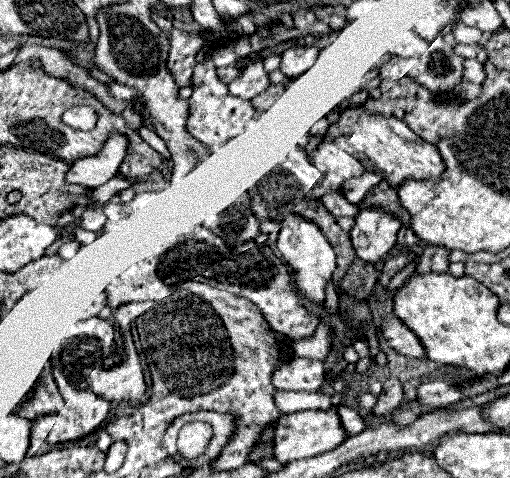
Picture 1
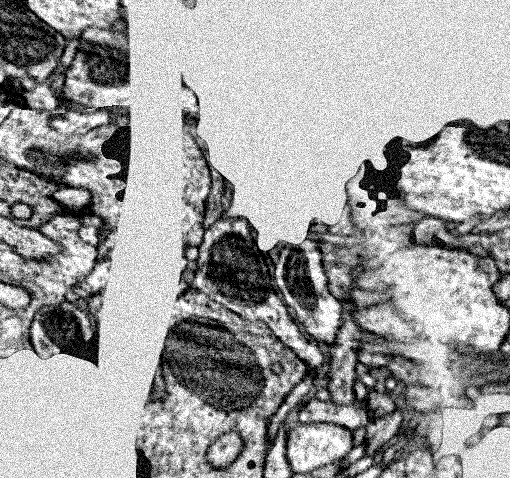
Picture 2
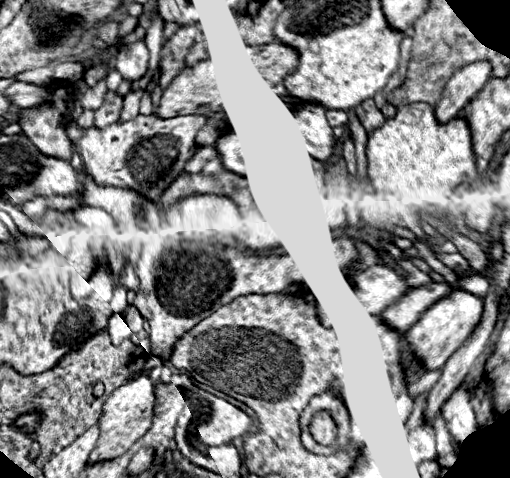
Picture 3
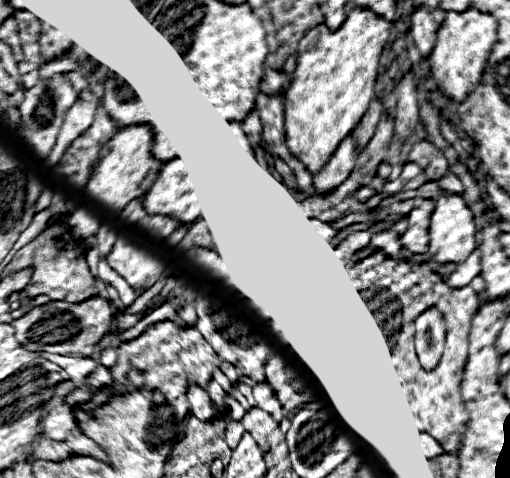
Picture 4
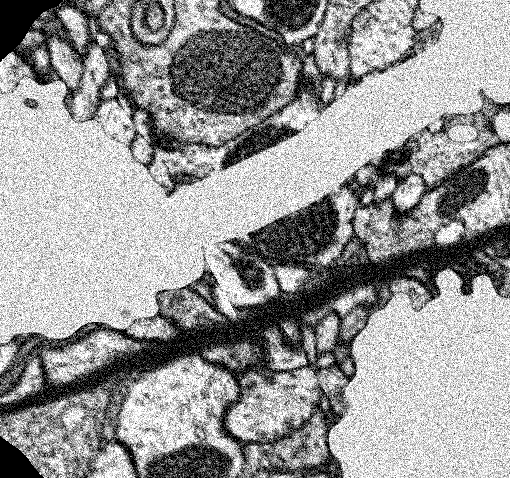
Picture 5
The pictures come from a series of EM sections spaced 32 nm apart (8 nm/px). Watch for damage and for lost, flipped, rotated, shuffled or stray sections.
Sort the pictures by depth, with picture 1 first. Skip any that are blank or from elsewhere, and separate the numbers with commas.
1, 3, 5, 4, 2

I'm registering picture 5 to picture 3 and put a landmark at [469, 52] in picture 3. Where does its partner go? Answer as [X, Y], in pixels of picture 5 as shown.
[41, 416]

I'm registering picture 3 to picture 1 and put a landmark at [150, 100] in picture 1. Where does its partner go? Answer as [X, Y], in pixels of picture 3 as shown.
[60, 186]

